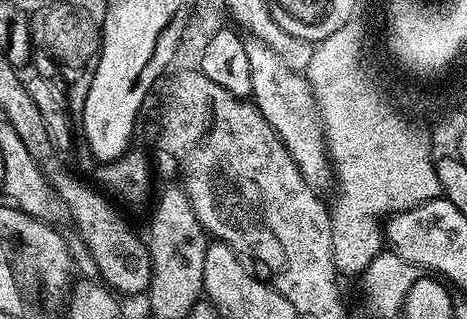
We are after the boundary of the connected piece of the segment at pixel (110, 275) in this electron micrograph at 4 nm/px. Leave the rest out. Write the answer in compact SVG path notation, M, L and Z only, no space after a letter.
M67 167L46 168L45 174L47 182L56 191L57 197L68 207L70 220L75 221L75 227L87 245L87 251L91 254L96 269L99 270L98 278L112 292L118 293L120 296L135 295L138 291L146 292L151 285L151 255L147 251L146 242L142 238L139 240L138 233L119 216L120 208L98 186L92 185L86 178L84 178L85 180L78 179Z

